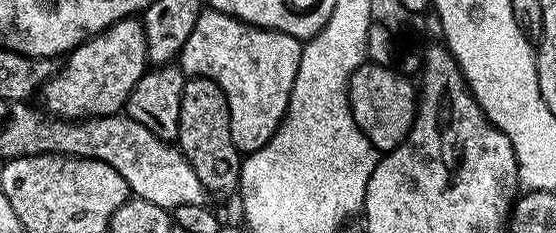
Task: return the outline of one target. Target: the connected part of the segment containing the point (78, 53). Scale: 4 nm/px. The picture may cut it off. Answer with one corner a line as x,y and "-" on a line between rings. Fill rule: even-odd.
132,16
114,22
100,34
85,39
80,46
70,51
62,62
41,87
41,106
48,115
82,120
120,113
126,107
133,88
149,69
142,21

